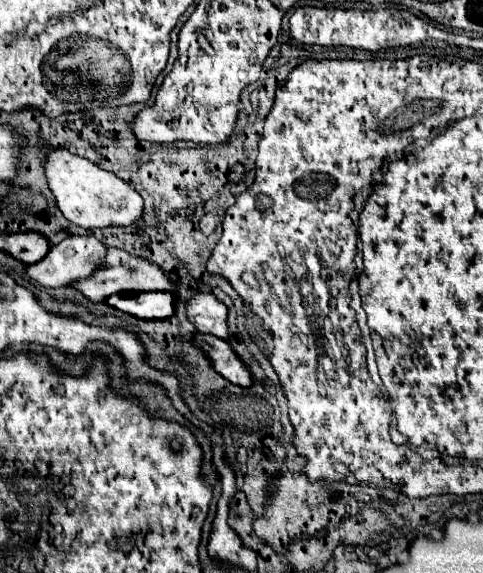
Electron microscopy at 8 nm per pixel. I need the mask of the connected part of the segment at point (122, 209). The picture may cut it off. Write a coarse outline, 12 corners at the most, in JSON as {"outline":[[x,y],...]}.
{"outline":[[69,153],[45,155],[61,213],[83,229],[133,225],[141,195]]}

